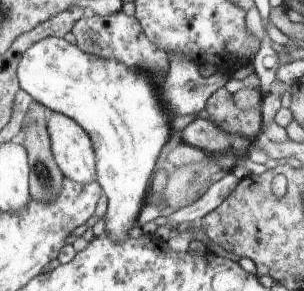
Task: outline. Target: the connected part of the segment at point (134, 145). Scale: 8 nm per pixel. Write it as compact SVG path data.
M49 36L29 45L17 64L17 80L21 89L30 95L34 102L43 104L50 112L61 112L74 118L90 133L95 154L98 156L98 181L108 197L104 215L107 226L105 235L115 244L125 244L131 238L129 230L139 224L141 210L148 199L148 184L153 173L155 174L155 164L171 136L169 124L172 117L163 105L160 86L141 70L129 68L115 58L103 58L83 52L76 44L70 44L65 38L57 36Z

